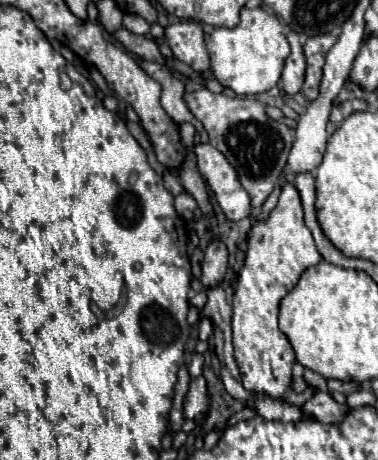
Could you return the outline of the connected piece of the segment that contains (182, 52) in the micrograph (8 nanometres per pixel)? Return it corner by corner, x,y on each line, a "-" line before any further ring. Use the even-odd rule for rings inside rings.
178,22
166,28
166,42
174,52
174,58
188,64
196,72
210,68
210,56
206,52
204,32
198,22

